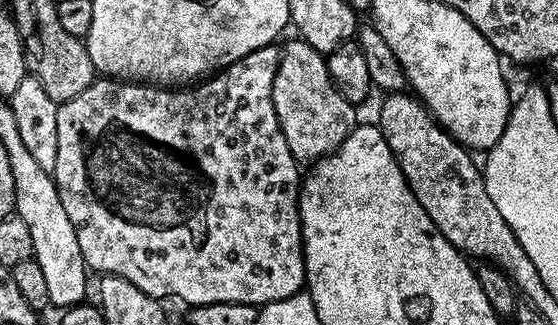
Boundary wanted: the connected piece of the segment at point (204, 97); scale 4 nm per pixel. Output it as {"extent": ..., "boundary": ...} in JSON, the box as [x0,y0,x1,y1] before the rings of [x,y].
{"extent":[54,45,305,308],"boundary":[[[279,45],[263,46],[191,88],[161,88],[100,76],[86,92],[78,92],[74,100],[59,103],[58,160],[54,177],[62,208],[66,208],[70,224],[74,224],[78,248],[82,248],[84,265],[89,271],[97,270],[100,276],[122,276],[130,280],[134,288],[142,288],[142,292],[154,299],[181,298],[189,307],[237,302],[259,308],[267,302],[286,300],[286,296],[294,296],[305,289],[304,241],[300,235],[302,170],[290,152],[290,144],[286,144],[286,136],[282,136],[272,99],[279,59]]]}

